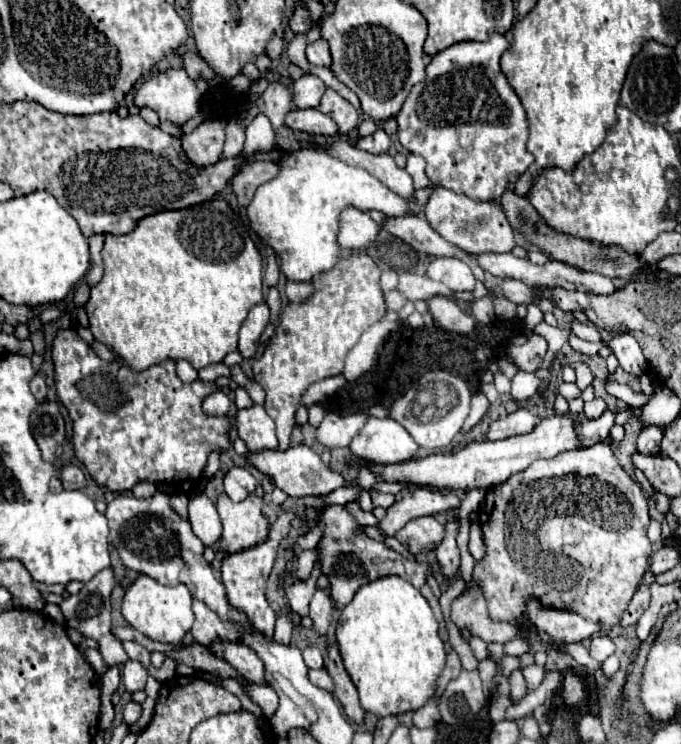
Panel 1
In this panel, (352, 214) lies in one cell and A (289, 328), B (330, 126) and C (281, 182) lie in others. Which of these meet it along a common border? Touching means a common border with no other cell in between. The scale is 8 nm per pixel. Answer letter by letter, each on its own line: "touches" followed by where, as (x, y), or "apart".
A: touches (360, 250)
B: apart
C: touches (339, 222)

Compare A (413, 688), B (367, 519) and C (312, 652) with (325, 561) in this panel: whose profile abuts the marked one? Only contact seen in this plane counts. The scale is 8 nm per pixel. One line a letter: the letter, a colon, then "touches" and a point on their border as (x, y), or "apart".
A: touches (376, 579)
B: touches (353, 515)
C: apart

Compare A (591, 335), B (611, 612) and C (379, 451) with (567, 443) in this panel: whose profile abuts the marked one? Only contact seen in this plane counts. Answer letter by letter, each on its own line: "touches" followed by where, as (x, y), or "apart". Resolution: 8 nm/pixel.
A: apart
B: touches (529, 465)
C: touches (386, 463)

